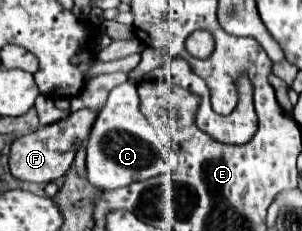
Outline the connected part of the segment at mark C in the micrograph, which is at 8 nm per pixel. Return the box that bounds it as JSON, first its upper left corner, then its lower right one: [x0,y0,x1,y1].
[86,82,176,190]

